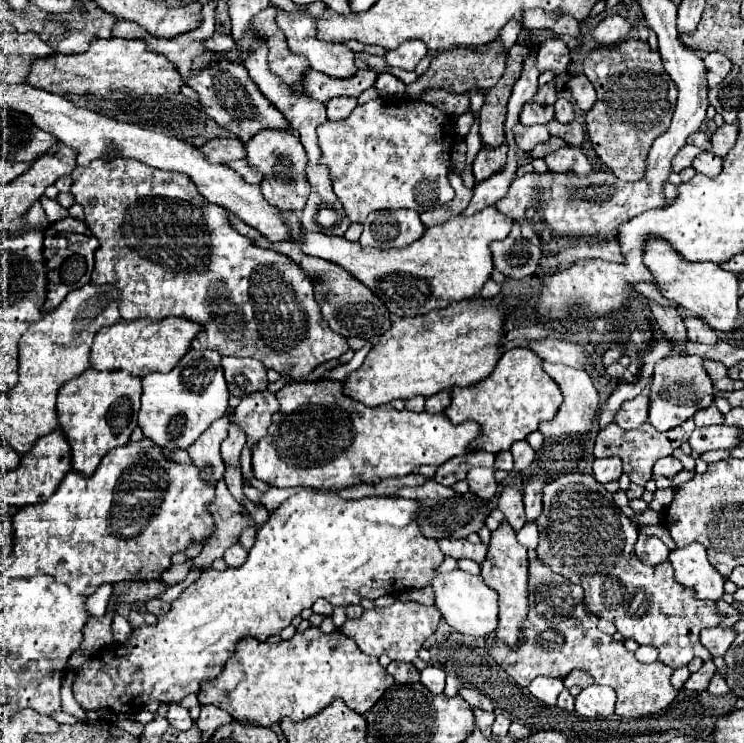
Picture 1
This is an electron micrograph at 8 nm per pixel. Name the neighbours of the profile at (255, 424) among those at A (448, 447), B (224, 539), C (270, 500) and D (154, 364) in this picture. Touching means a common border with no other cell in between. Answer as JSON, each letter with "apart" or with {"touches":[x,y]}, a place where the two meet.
{"A":{"touches":[270,423]},"B":"apart","C":"apart","D":"apart"}

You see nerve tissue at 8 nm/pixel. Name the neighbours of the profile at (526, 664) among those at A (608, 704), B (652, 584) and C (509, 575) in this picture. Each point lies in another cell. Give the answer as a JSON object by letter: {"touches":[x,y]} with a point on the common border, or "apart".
{"A":{"touches":[614,692]},"B":{"touches":[570,582]},"C":{"touches":[528,606]}}

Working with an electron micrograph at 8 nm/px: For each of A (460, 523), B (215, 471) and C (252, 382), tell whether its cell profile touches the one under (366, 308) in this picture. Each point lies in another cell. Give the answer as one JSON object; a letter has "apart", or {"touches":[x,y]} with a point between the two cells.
{"A":"apart","B":"apart","C":"apart"}

